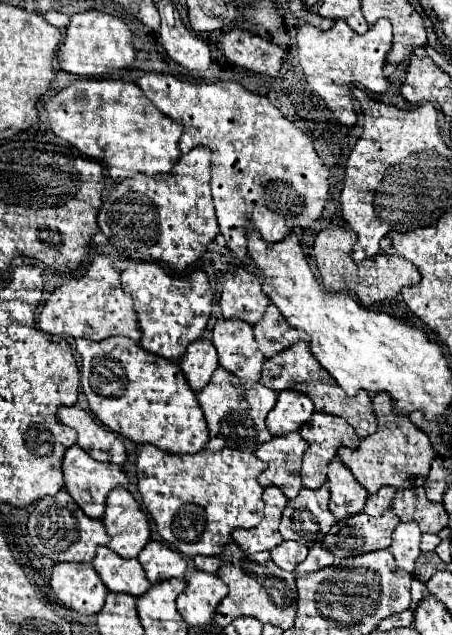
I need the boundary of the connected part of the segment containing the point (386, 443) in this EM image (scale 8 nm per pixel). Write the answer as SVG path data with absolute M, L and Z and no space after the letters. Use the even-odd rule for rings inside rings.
M387 394L373 396L373 412L377 416L377 432L367 436L357 450L341 448L339 458L353 472L357 482L369 492L375 494L381 486L393 488L417 488L423 486L429 476L429 466L435 456L429 438L417 430L407 416L393 410L393 402Z

